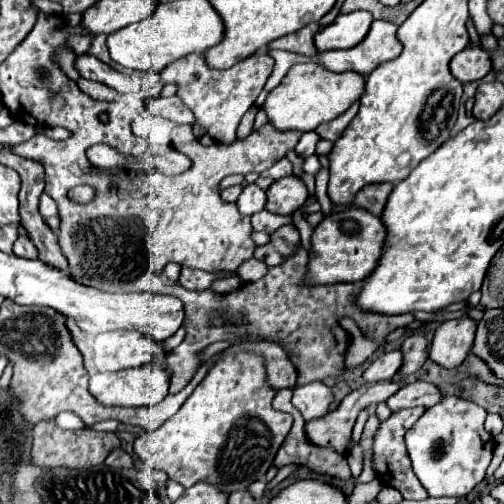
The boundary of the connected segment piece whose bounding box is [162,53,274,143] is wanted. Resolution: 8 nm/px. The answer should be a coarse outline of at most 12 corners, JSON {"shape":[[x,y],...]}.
{"shape":[[192,53],[162,71],[214,141],[236,141],[274,59],[216,71]]}

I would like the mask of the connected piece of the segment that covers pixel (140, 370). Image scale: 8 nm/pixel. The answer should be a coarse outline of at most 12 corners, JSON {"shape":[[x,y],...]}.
{"shape":[[160,365],[98,373],[90,393],[102,405],[156,405],[170,377]]}

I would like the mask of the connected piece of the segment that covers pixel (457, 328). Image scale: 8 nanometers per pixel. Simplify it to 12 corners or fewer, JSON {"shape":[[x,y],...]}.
{"shape":[[470,317],[438,325],[428,357],[458,367],[472,349]]}

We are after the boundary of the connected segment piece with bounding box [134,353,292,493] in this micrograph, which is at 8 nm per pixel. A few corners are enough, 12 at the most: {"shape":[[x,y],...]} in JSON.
{"shape":[[216,361],[134,441],[186,489],[266,481],[292,417],[264,361]]}

